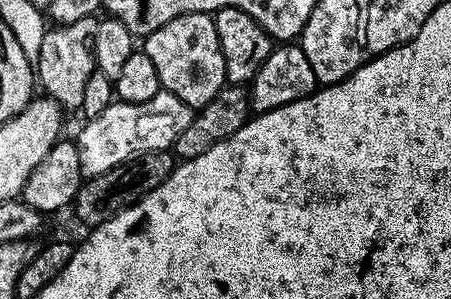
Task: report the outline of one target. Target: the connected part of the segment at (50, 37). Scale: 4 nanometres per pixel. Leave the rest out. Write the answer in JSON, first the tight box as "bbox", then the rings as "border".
{"bbox":[34,19,94,110],"border":[[[91,19],[79,20],[73,24],[61,24],[45,31],[42,38],[42,51],[34,62],[34,76],[44,87],[43,95],[59,104],[61,109],[78,110],[82,106],[82,93],[86,78],[94,71],[94,61],[90,41],[94,31]]]}

